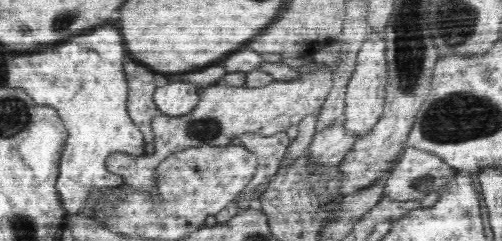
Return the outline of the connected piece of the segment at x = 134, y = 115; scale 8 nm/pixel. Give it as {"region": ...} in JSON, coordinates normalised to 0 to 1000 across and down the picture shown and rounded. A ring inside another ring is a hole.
{"region":[[[265,253],[249,261],[249,303],[257,303],[253,311],[257,485],[283,544],[289,593],[307,593],[303,502],[307,485],[323,473],[307,423],[311,311]]]}

